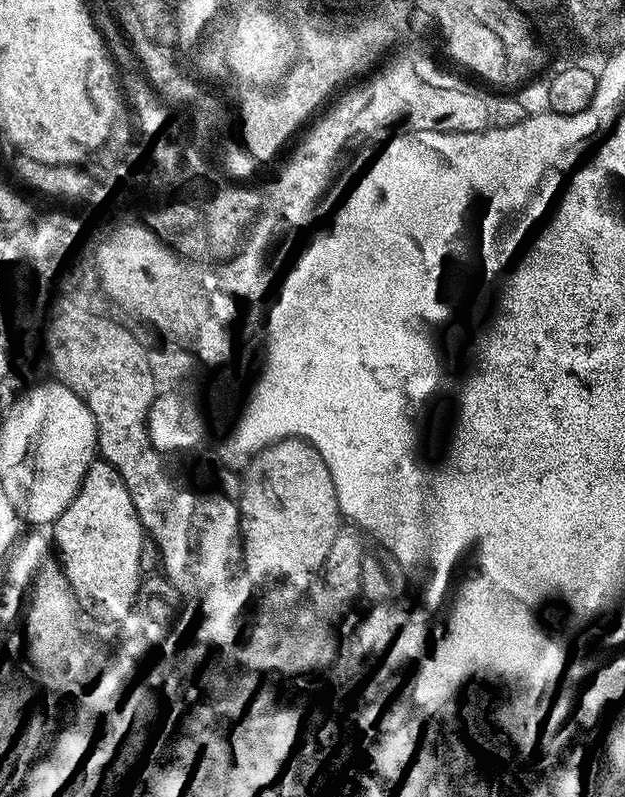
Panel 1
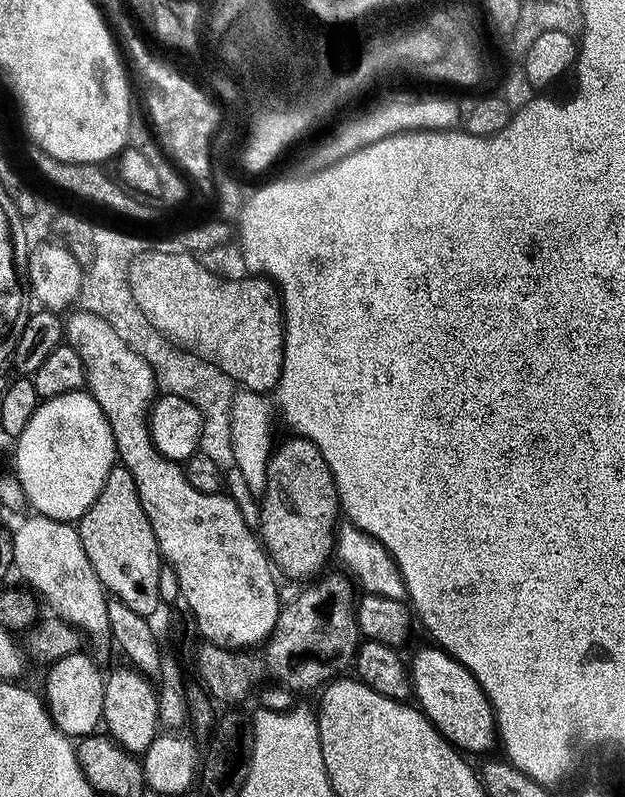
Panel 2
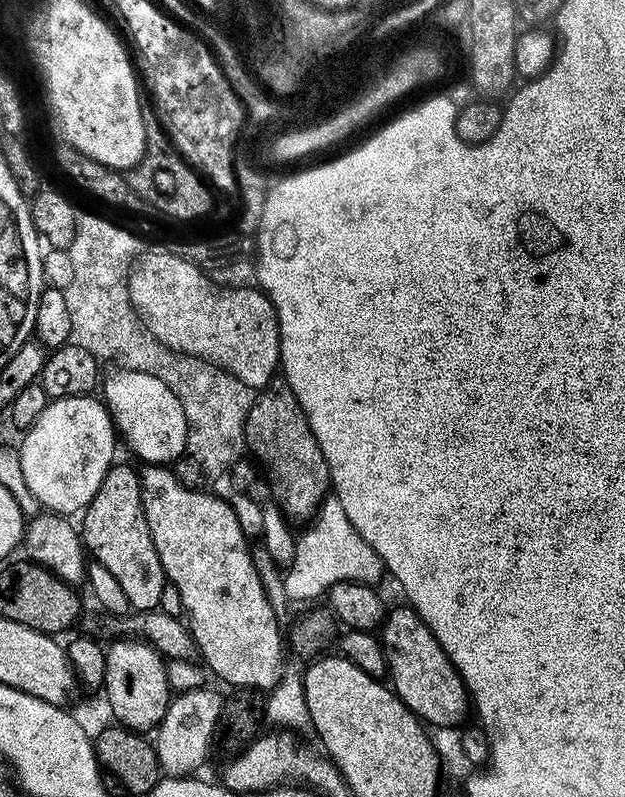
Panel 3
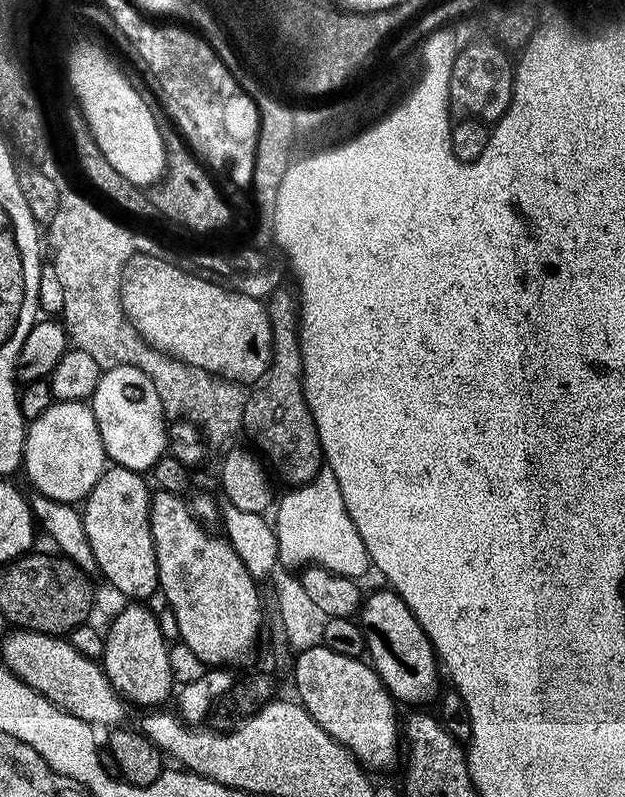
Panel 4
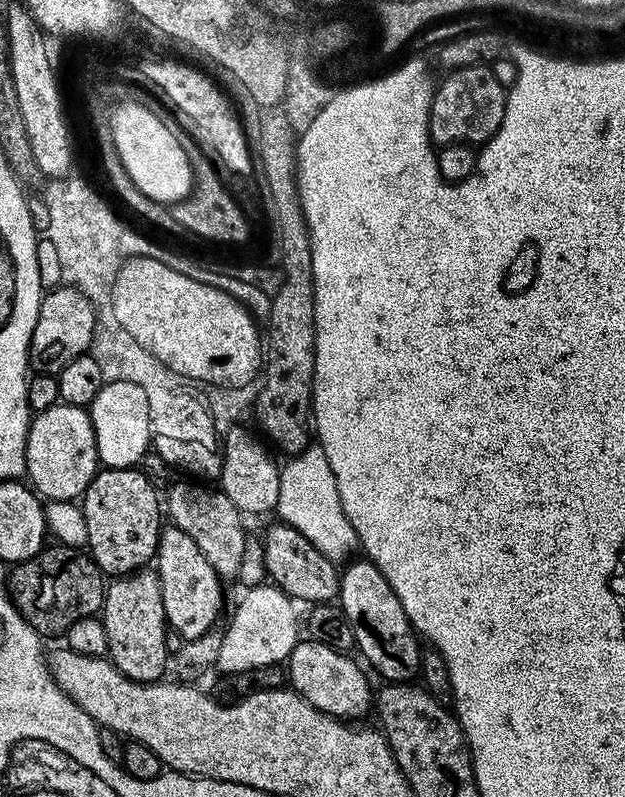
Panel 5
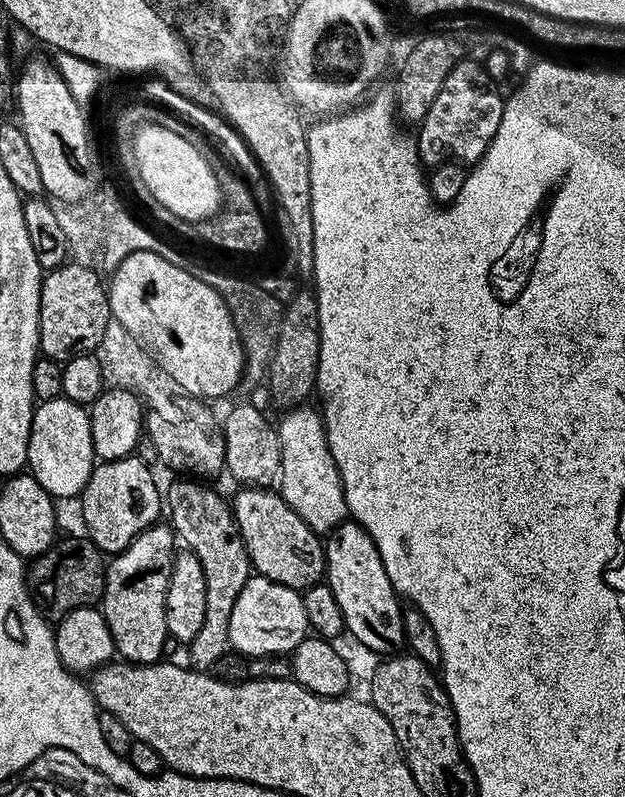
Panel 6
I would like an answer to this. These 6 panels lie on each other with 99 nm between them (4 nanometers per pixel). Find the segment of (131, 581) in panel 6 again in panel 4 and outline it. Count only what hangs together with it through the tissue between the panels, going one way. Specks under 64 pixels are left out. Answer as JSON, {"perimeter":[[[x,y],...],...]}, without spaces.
{"perimeter":[[[132,602],[127,606],[129,608],[122,609],[113,618],[112,625],[106,628],[102,667],[116,693],[129,705],[137,704],[143,710],[156,710],[174,692],[168,657],[170,644],[162,636],[157,613],[153,609],[148,609],[148,606],[140,602]]]}

